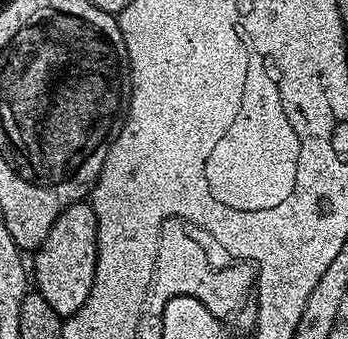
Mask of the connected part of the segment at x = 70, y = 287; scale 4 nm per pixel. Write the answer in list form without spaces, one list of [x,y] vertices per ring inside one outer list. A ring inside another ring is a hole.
[[[84,200],[65,208],[61,216],[49,228],[49,236],[34,251],[33,286],[40,296],[66,320],[75,314],[89,300],[93,280],[97,272],[97,216],[90,201]]]

